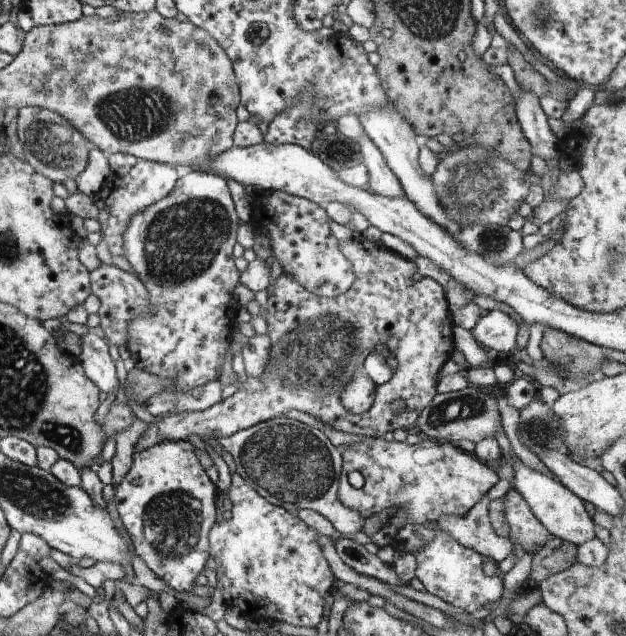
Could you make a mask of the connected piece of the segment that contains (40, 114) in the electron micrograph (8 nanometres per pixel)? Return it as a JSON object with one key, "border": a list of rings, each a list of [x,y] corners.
{"border":[[[22,107],[17,116],[17,134],[22,144],[23,154],[37,172],[63,183],[66,178],[75,178],[85,169],[87,156],[89,155],[89,142],[70,124],[60,113],[42,107]]]}

